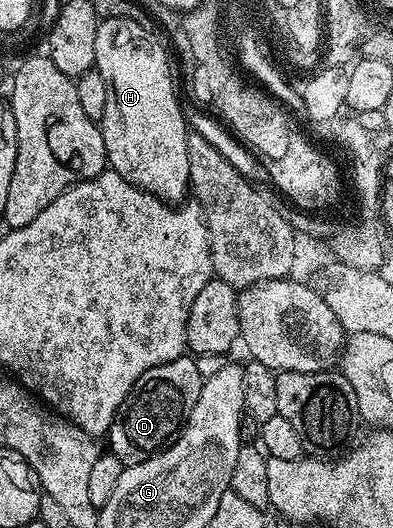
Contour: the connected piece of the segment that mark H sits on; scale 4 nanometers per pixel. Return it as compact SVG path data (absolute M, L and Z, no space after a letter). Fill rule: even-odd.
M109 18L100 22L95 31L94 66L107 83L107 107L99 122L105 160L108 168L115 170L127 183L155 195L161 201L181 203L190 196L189 168L187 167L187 126L181 101L173 90L173 73L169 70L169 57L161 41L135 19Z

